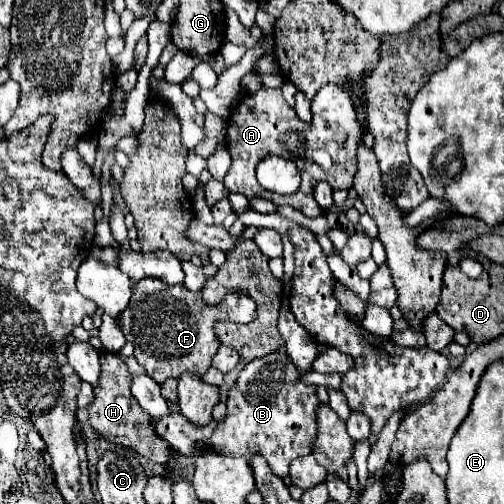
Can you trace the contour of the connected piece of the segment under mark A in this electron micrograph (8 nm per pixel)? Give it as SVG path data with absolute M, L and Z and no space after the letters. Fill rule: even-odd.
M337 84L323 86L311 102L313 120L311 124L305 124L285 102L279 88L263 86L255 94L245 94L241 104L233 110L227 126L227 144L233 164L227 176L223 178L223 184L229 188L229 192L241 192L247 198L261 196L277 206L289 204L309 218L323 216L321 208L315 204L313 198L313 184L325 180L331 184L331 188L351 188L353 178L357 174L357 148L361 144L361 124L357 120L351 98L347 96L349 94L343 92L343 88L339 88ZM267 154L277 154L297 164L301 174L301 186L297 188L297 192L281 196L265 190L261 184L255 182L255 166Z

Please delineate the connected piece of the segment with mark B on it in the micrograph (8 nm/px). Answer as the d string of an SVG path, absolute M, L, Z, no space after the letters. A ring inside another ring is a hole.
M279 350L243 366L235 386L228 392L225 420L197 428L181 414L171 414L153 418L153 430L159 438L167 440L175 452L185 456L205 448L215 448L223 456L251 458L261 454L267 458L271 470L285 478L289 474L289 464L295 458L311 454L317 438L317 408L321 402L315 390L317 386L305 384L291 358Z

